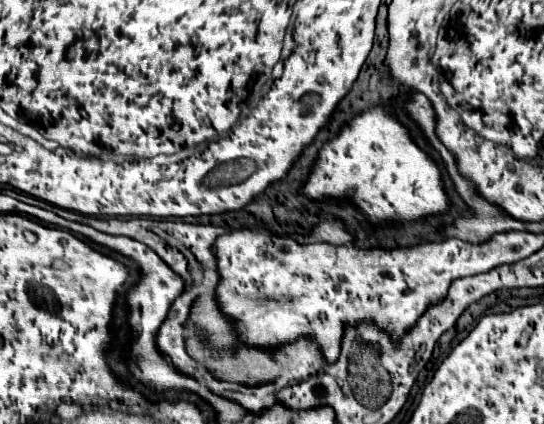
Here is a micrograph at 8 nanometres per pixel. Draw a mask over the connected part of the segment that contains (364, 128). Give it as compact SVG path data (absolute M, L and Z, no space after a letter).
M372 107L356 115L348 127L324 145L304 193L312 199L350 197L372 223L382 219L414 221L448 209L440 169L416 147L416 143L412 143L408 131L394 119L392 109L382 107Z

